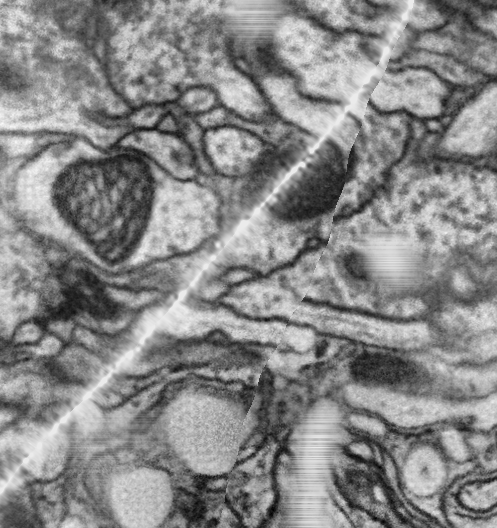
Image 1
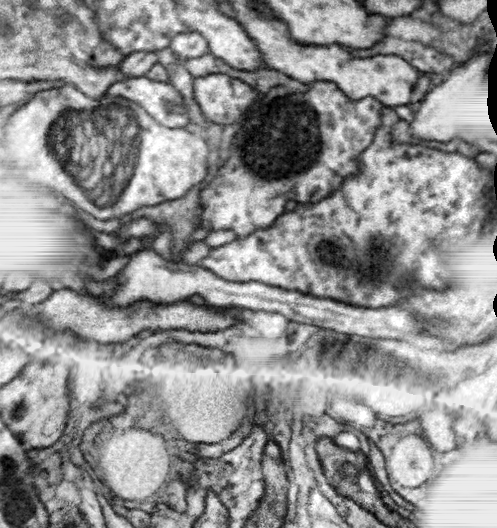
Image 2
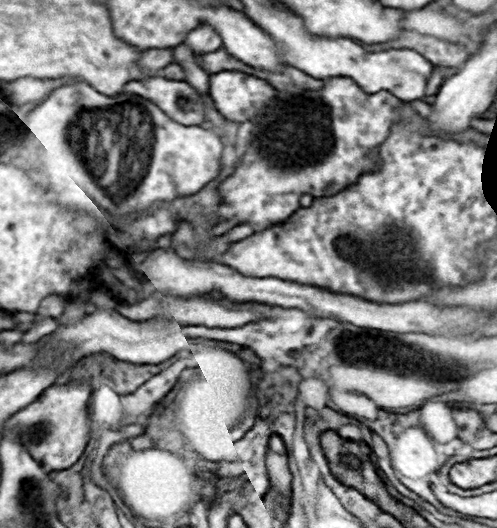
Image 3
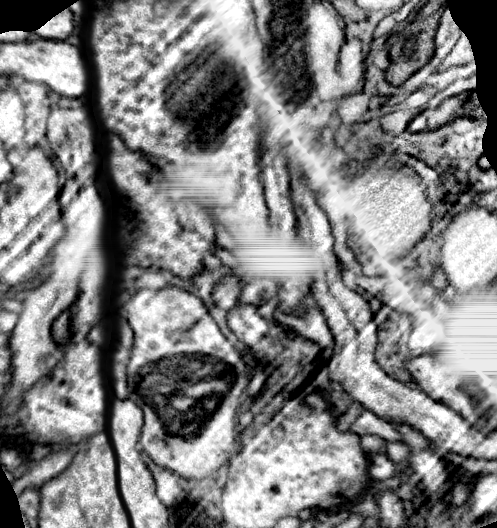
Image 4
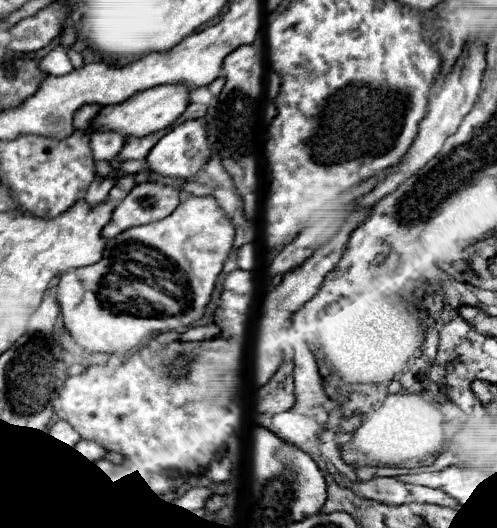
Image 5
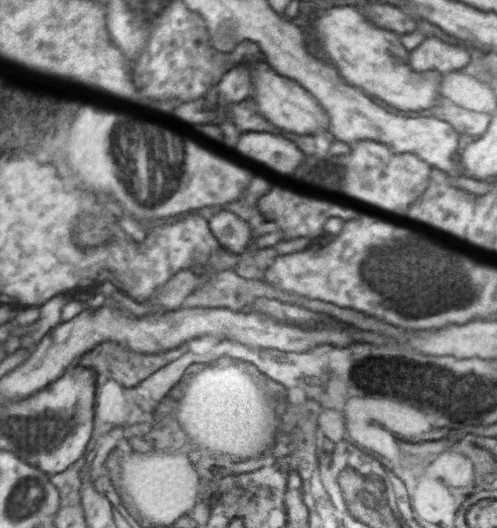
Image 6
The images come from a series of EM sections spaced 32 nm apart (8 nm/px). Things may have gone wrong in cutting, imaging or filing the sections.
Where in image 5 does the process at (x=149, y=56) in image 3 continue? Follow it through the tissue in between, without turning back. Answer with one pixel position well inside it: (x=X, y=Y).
(x=100, y=187)

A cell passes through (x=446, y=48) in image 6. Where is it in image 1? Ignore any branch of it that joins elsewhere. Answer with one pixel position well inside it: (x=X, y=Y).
(x=421, y=16)

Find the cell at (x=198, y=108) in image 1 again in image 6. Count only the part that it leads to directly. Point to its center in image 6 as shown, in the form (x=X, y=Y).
(x=238, y=85)

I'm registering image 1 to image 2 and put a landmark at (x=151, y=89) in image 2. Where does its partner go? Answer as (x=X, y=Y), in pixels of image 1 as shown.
(x=162, y=141)

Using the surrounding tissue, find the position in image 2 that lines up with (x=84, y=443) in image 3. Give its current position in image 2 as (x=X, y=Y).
(x=65, y=421)

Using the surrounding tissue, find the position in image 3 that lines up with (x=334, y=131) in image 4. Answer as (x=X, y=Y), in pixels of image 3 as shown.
(x=297, y=369)

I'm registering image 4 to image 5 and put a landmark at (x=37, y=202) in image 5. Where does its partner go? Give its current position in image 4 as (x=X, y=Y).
(x=93, y=421)

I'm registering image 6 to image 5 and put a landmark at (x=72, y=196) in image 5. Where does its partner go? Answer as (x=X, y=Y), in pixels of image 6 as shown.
(x=169, y=98)

